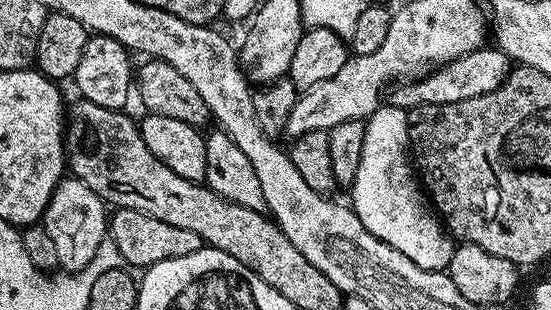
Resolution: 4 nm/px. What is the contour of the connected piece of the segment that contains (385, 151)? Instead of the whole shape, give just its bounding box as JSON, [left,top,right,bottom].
[350,105,454,271]

